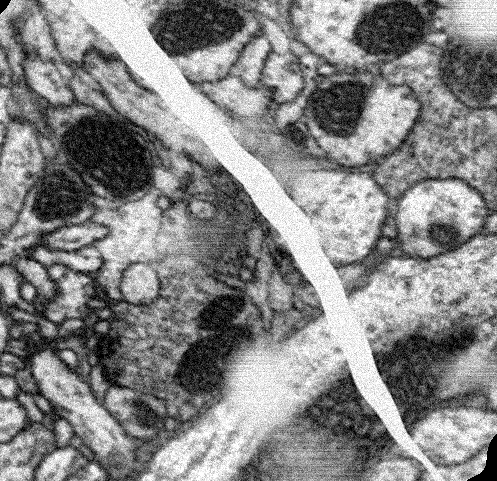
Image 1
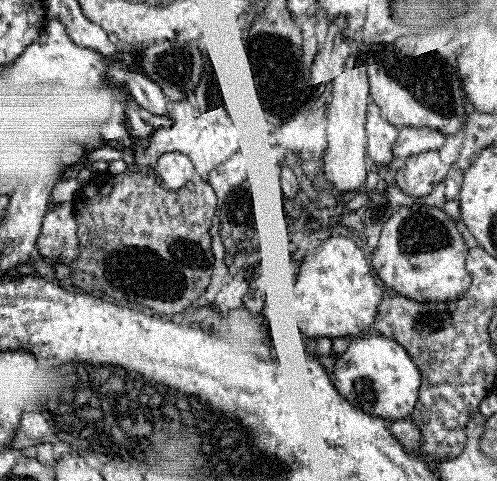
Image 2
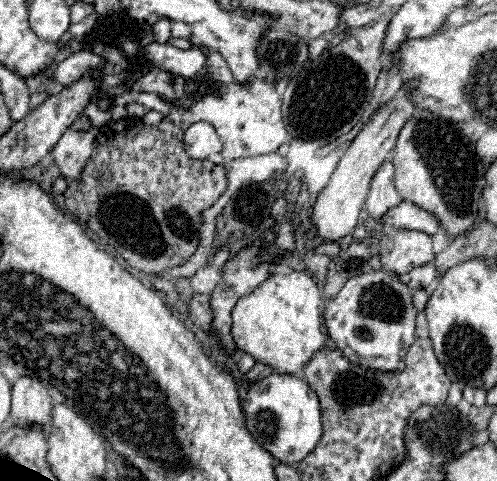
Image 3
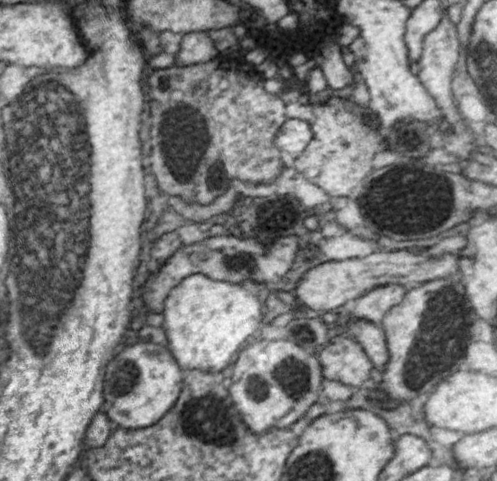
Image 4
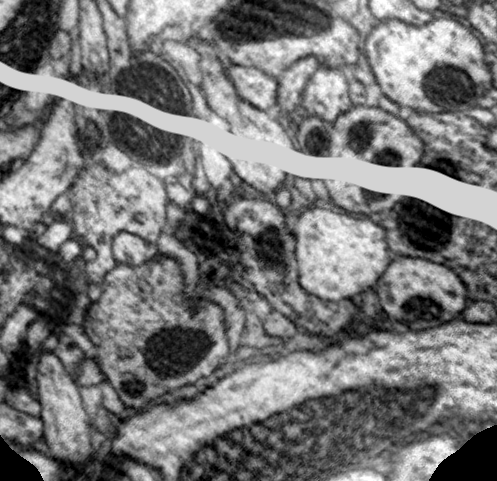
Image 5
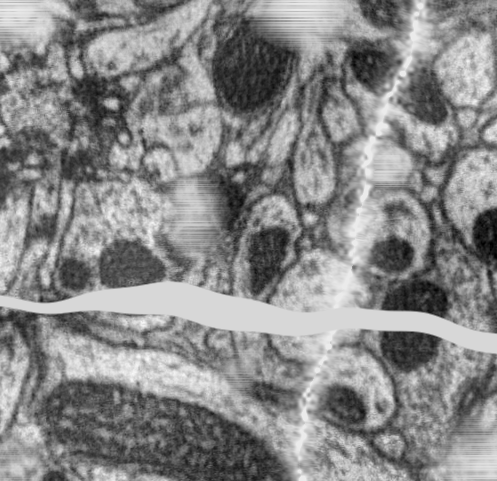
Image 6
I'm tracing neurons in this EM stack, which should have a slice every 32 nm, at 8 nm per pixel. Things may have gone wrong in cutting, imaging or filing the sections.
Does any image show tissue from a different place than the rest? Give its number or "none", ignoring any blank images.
none

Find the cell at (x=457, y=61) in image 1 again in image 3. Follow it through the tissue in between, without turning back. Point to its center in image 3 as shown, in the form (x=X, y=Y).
(x=434, y=436)

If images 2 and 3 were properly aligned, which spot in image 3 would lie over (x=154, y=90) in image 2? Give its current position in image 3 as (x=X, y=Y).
(x=249, y=68)

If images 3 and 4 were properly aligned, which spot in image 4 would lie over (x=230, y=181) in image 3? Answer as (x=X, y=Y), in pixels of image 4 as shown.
(x=280, y=187)

